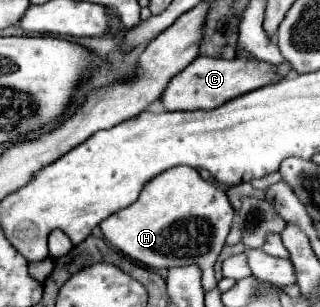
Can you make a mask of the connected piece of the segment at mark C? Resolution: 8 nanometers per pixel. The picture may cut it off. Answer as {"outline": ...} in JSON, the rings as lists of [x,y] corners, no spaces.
{"outline":[[[196,57],[186,69],[182,69],[180,73],[176,73],[168,87],[164,89],[162,97],[160,97],[160,105],[164,107],[164,111],[194,111],[194,109],[216,109],[222,103],[254,91],[258,87],[276,83],[280,77],[288,75],[290,71],[290,63],[282,63],[282,65],[270,65],[264,61],[242,61],[242,59],[210,59],[210,57]]]}

